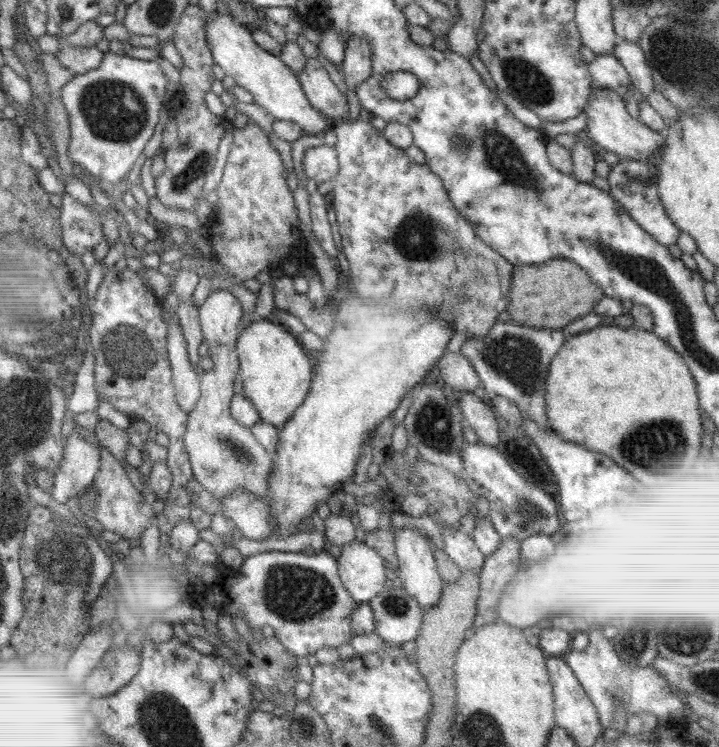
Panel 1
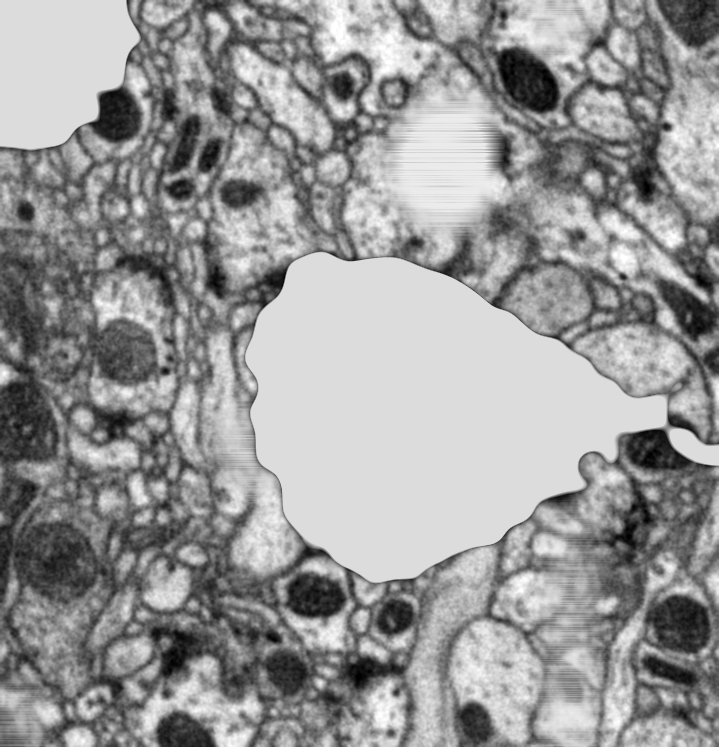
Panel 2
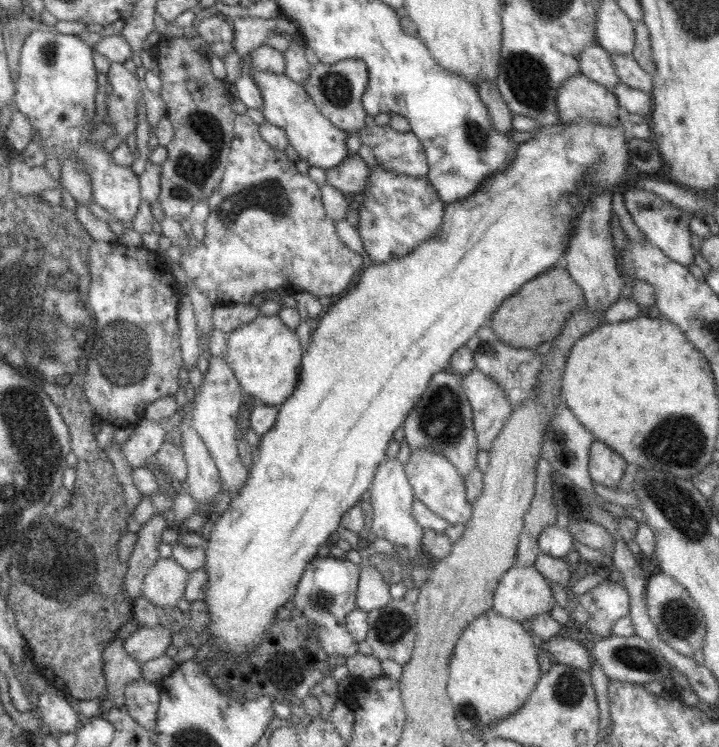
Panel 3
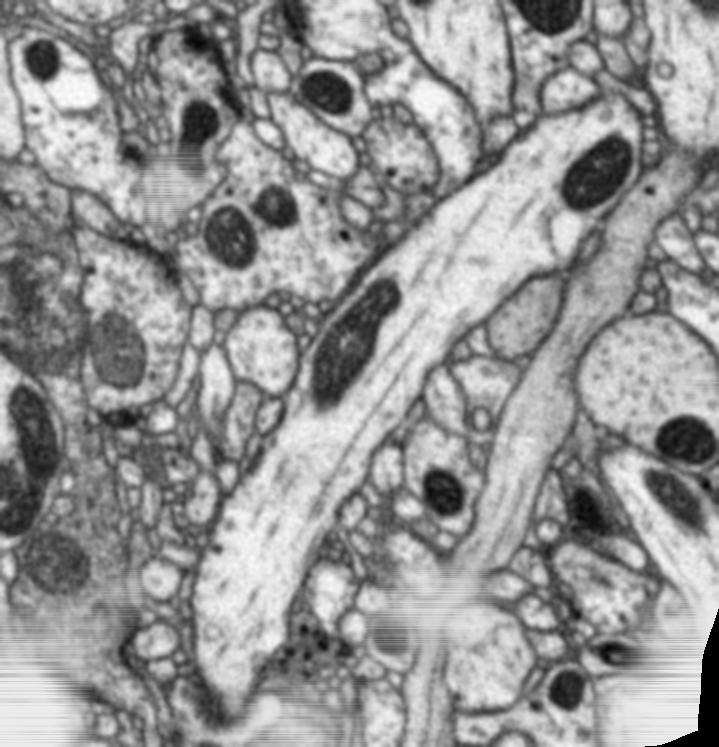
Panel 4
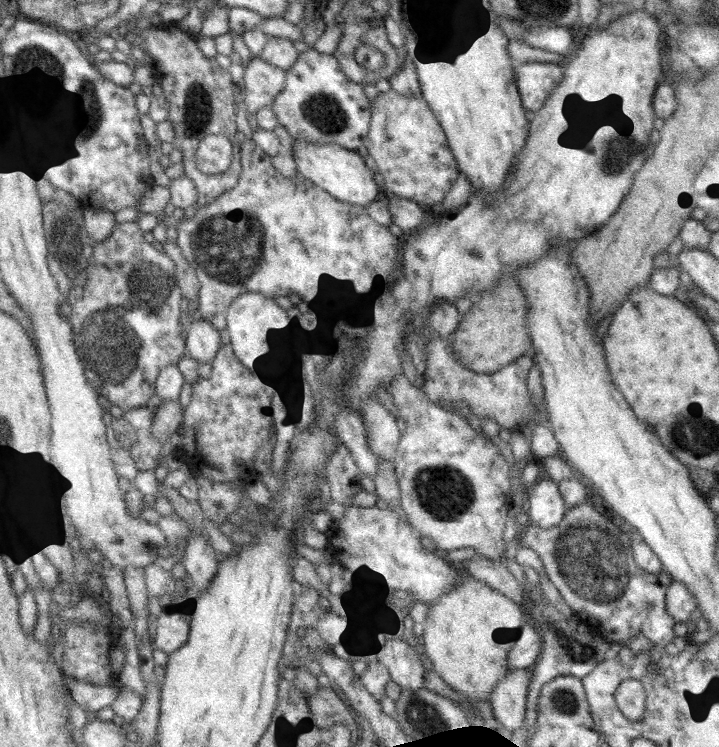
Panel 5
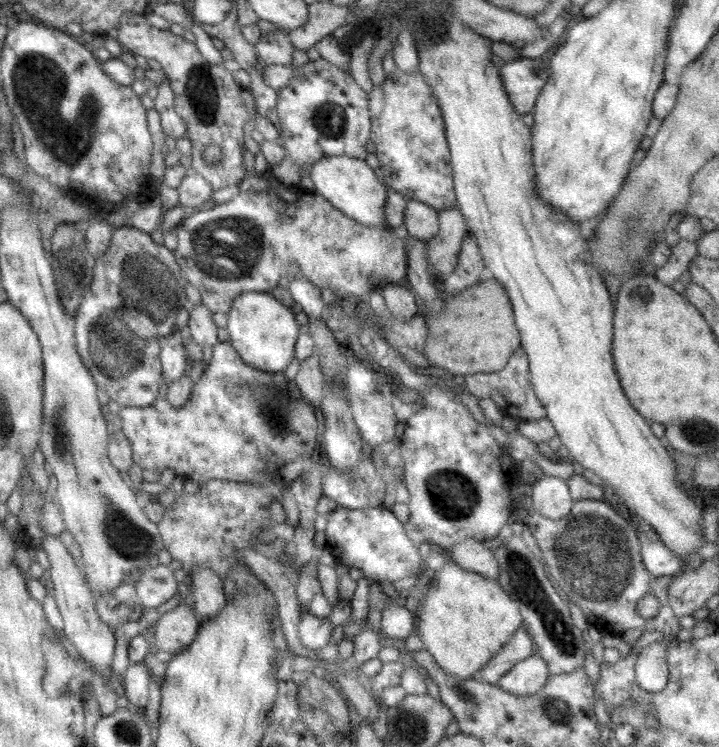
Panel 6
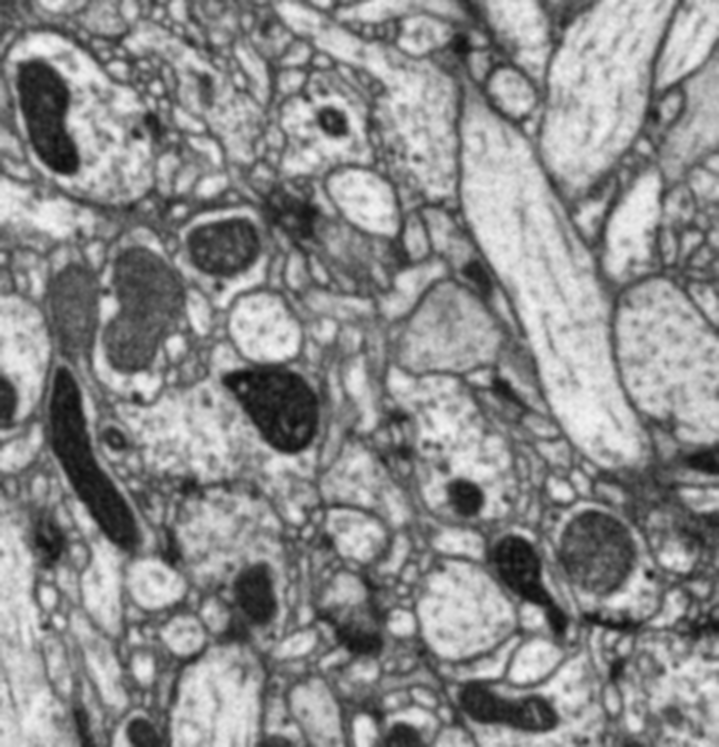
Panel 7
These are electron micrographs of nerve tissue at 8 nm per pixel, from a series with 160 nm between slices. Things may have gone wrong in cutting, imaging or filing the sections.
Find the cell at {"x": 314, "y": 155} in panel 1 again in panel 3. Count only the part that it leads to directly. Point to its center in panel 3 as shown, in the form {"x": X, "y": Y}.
{"x": 350, "y": 177}

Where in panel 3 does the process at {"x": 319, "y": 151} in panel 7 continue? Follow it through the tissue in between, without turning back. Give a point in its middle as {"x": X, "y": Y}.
{"x": 337, "y": 89}

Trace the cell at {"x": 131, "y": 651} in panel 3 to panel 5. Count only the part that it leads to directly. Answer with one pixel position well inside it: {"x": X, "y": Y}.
{"x": 172, "y": 629}

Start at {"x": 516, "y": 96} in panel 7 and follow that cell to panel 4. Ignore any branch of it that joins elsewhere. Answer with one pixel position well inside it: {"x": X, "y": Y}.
{"x": 565, "y": 91}

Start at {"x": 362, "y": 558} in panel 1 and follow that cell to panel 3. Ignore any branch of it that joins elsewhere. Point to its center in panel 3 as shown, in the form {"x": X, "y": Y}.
{"x": 373, "y": 593}

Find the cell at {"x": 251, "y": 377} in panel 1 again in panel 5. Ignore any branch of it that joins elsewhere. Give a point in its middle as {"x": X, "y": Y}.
{"x": 260, "y": 333}

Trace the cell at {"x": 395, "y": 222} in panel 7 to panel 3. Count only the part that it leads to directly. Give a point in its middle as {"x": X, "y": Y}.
{"x": 285, "y": 105}

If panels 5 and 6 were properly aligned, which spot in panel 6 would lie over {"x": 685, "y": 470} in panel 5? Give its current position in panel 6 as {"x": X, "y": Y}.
{"x": 685, "y": 470}

